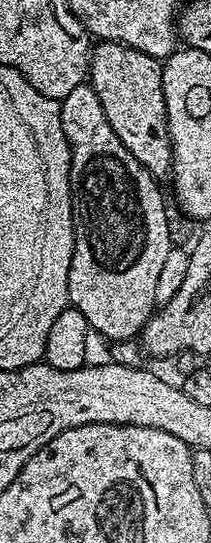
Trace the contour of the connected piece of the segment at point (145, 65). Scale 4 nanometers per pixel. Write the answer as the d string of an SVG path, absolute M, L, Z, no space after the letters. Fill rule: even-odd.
M97 42L92 47L88 79L102 101L102 113L110 121L110 129L118 133L118 141L134 153L136 160L157 181L163 180L172 169L172 142L166 121L166 99L162 85L164 72L161 60L151 59L133 47L121 43Z

